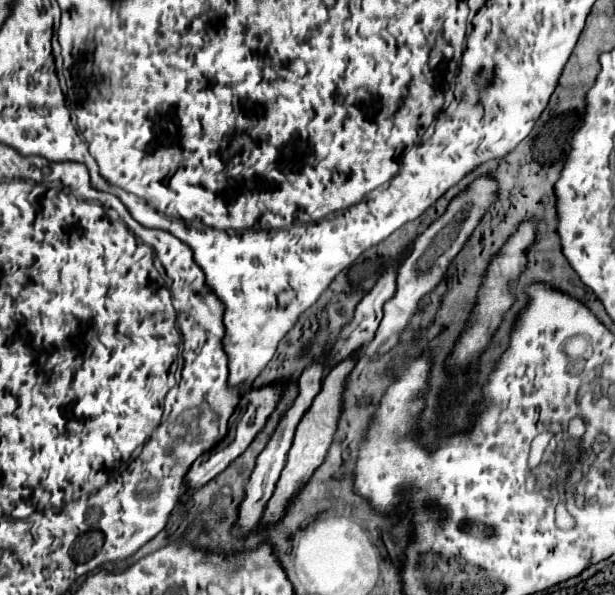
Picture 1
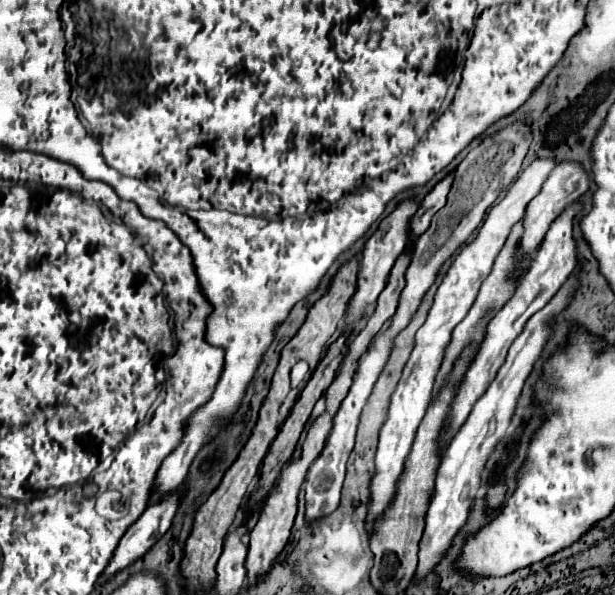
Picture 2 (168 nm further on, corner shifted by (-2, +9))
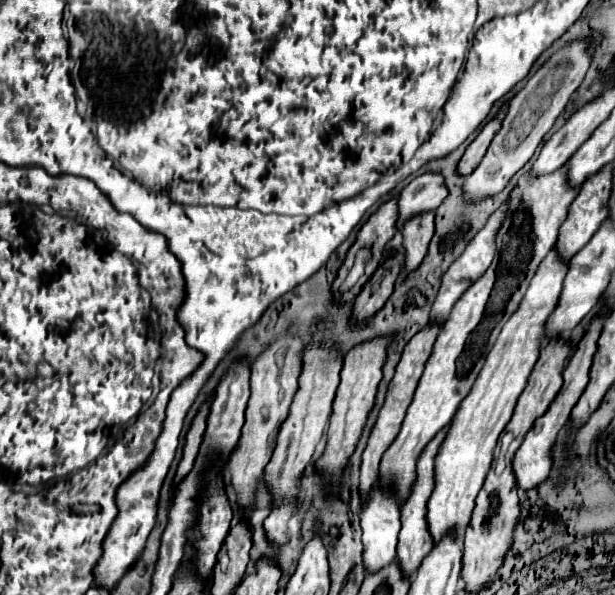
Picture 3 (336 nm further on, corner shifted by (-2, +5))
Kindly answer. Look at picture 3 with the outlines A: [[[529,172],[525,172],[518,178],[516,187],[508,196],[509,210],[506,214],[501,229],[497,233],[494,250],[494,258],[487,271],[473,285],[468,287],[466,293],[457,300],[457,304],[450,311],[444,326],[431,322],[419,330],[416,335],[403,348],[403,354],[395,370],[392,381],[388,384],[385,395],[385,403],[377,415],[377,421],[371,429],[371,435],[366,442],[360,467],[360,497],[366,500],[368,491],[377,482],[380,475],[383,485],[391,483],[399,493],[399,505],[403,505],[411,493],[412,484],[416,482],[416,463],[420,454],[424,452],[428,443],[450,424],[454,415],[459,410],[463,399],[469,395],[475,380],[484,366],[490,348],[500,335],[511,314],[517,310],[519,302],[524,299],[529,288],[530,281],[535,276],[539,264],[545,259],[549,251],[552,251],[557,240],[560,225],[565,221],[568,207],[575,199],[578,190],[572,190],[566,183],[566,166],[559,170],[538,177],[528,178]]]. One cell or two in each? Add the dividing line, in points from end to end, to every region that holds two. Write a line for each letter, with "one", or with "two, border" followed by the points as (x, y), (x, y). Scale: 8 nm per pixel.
A: two, border (442, 326), (424, 363), (422, 374), (396, 437), (382, 454), (379, 474)

